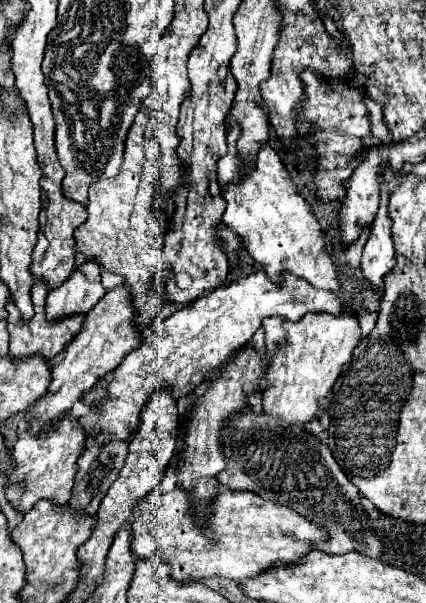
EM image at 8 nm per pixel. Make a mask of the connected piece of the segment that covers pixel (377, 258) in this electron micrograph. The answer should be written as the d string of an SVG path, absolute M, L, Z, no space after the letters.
M382 184L382 198L380 198L380 208L372 224L370 238L364 246L362 254L362 264L360 272L362 276L374 286L374 290L382 296L382 278L392 270L394 266L394 244L392 244L392 234L390 234L392 220L388 216L388 186Z

